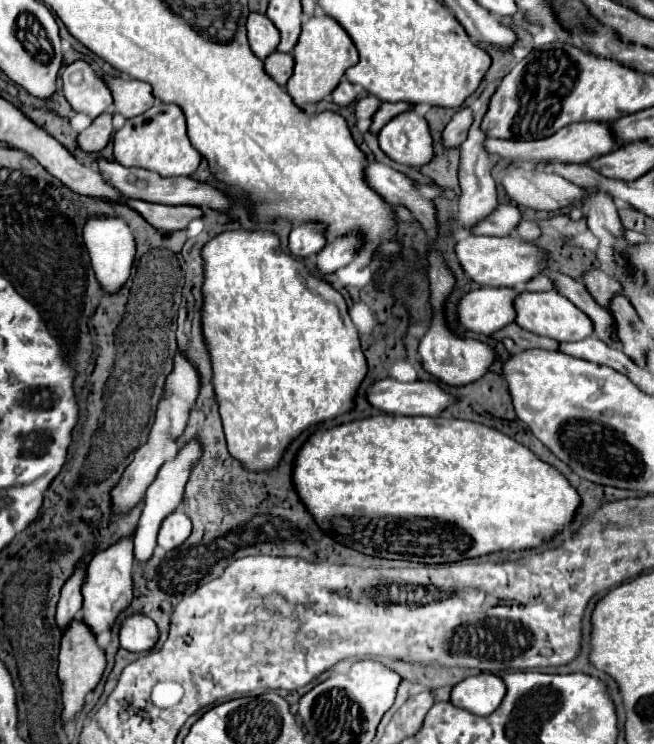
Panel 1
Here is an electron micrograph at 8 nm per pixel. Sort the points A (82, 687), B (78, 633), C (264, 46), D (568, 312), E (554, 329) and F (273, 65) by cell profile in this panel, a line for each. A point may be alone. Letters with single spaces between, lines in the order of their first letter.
A B
C
D E
F

